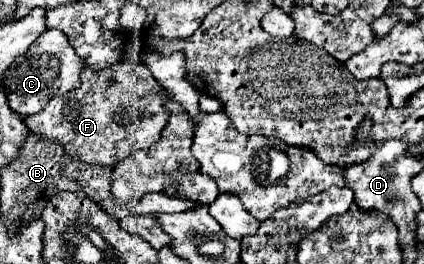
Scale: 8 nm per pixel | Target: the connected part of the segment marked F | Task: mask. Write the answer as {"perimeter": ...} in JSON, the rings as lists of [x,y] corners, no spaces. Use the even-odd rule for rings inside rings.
{"perimeter":[[[117,62],[99,72],[93,72],[89,68],[83,70],[81,86],[77,90],[67,92],[65,96],[55,96],[39,114],[27,116],[25,124],[31,132],[57,140],[69,156],[89,164],[113,168],[117,162],[125,160],[131,152],[149,148],[159,140],[159,134],[169,118],[169,113],[163,107],[167,101],[171,101],[169,94],[165,92],[165,88],[161,88],[161,84],[157,84],[157,80],[149,72],[149,68],[145,68],[143,62],[137,64]],[[97,82],[135,82],[139,84],[139,88],[129,86],[127,88],[129,98],[119,102],[119,106],[113,106],[109,100],[107,104],[101,102],[101,106],[97,106]],[[127,106],[131,108],[131,112],[125,112]]]}

